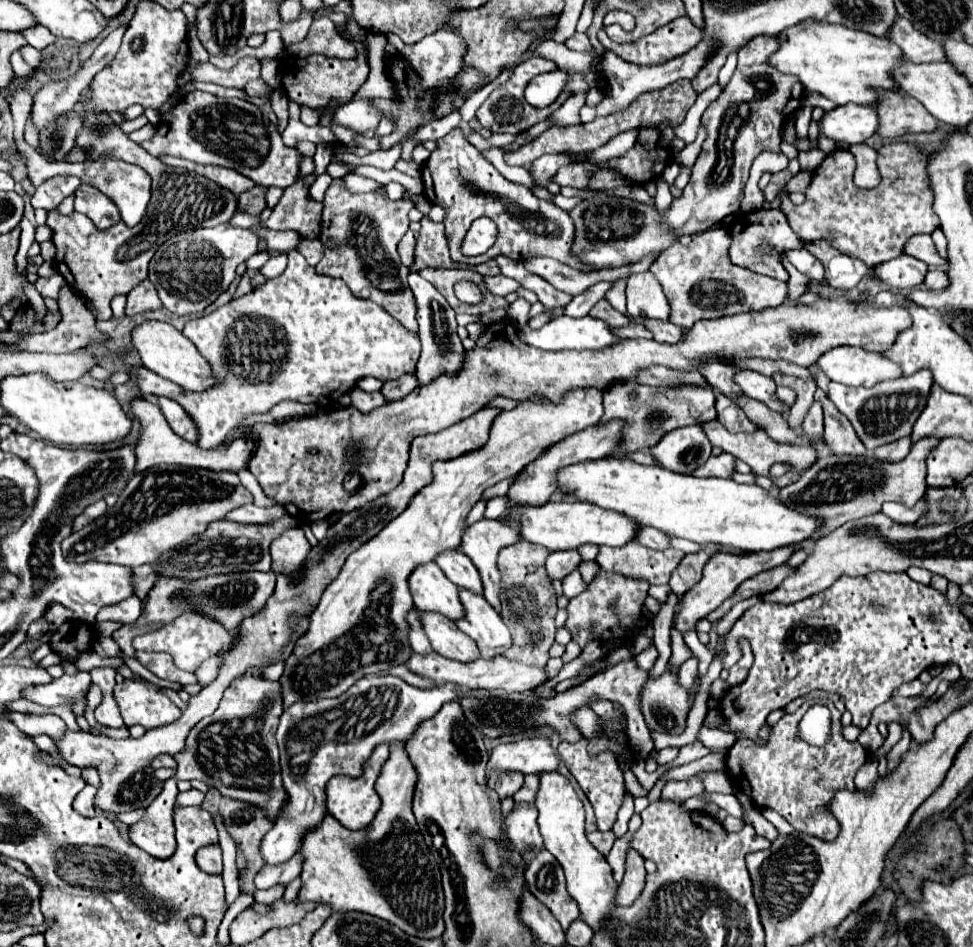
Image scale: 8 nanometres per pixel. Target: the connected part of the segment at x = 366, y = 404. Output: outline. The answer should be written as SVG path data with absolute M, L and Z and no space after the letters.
M355 387L349 395L351 395L351 401L353 401L353 407L359 409L361 413L369 413L371 409L385 405L385 399L383 399L383 395L379 391L365 393L365 391L361 391L361 389Z

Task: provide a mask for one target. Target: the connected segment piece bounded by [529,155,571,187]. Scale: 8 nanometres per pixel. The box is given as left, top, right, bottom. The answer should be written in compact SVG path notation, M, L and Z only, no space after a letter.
M547 155L547 157L539 157L531 163L531 177L535 187L545 187L551 183L553 173L557 173L563 165L567 165L571 161L571 157L567 155Z

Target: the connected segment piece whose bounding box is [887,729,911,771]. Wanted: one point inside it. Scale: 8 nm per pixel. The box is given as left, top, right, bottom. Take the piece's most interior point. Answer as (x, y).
(894, 755)

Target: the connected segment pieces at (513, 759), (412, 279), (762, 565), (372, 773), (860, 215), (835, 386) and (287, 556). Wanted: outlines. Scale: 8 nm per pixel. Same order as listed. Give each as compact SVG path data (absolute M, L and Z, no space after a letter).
M535 737L531 741L517 741L507 745L493 747L487 763L487 775L491 771L521 771L527 773L541 773L541 771L555 771L557 757L547 739Z
M409 271L409 287L417 299L417 321L419 321L419 339L421 339L421 357L417 361L417 371L415 371L419 387L429 385L441 375L455 377L463 369L463 361L467 353L457 335L455 311L445 301L445 297L419 275L419 271Z
M785 545L785 547L773 549L773 551L757 551L757 553L743 553L743 555L733 555L733 553L727 553L727 551L719 551L719 553L711 555L709 561L703 567L701 581L681 597L681 603L679 603L681 609L675 617L675 629L681 631L681 633L687 631L687 629L695 629L695 623L699 619L707 617L707 613L711 613L713 609L717 609L745 579L749 579L749 577L753 577L761 571L767 571L767 569L773 569L777 565L787 563L787 559L797 549L801 549L801 547L799 545Z
M377 745L371 753L371 757L365 761L363 765L363 773L361 777L349 777L349 775L337 775L331 777L331 781L327 783L327 811L339 819L341 825L349 827L349 829L361 829L365 825L369 825L375 817L375 813L381 807L381 799L375 791L375 781L381 773L381 767L385 765L385 761L389 759L389 745Z
M889 143L879 149L879 187L861 189L853 183L855 157L845 149L835 149L815 169L805 191L807 201L803 205L793 205L791 199L779 191L779 209L803 241L815 241L827 237L827 231L833 231L835 249L865 261L869 267L875 267L883 261L899 257L909 237L917 233L933 233L933 229L939 227L939 217L935 217L931 209L925 165L925 155L921 155L913 145Z
M921 369L909 377L883 381L875 387L847 387L839 383L829 383L827 397L837 405L837 409L851 421L857 437L863 441L867 451L873 451L879 445L893 443L901 437L907 437L911 433L911 425L915 423L915 417L923 411L923 405L927 403L929 389L933 385L931 371Z
M301 525L287 529L281 537L271 543L273 571L275 573L291 573L295 577L299 569L303 569L303 561L311 549L311 543L305 537Z

